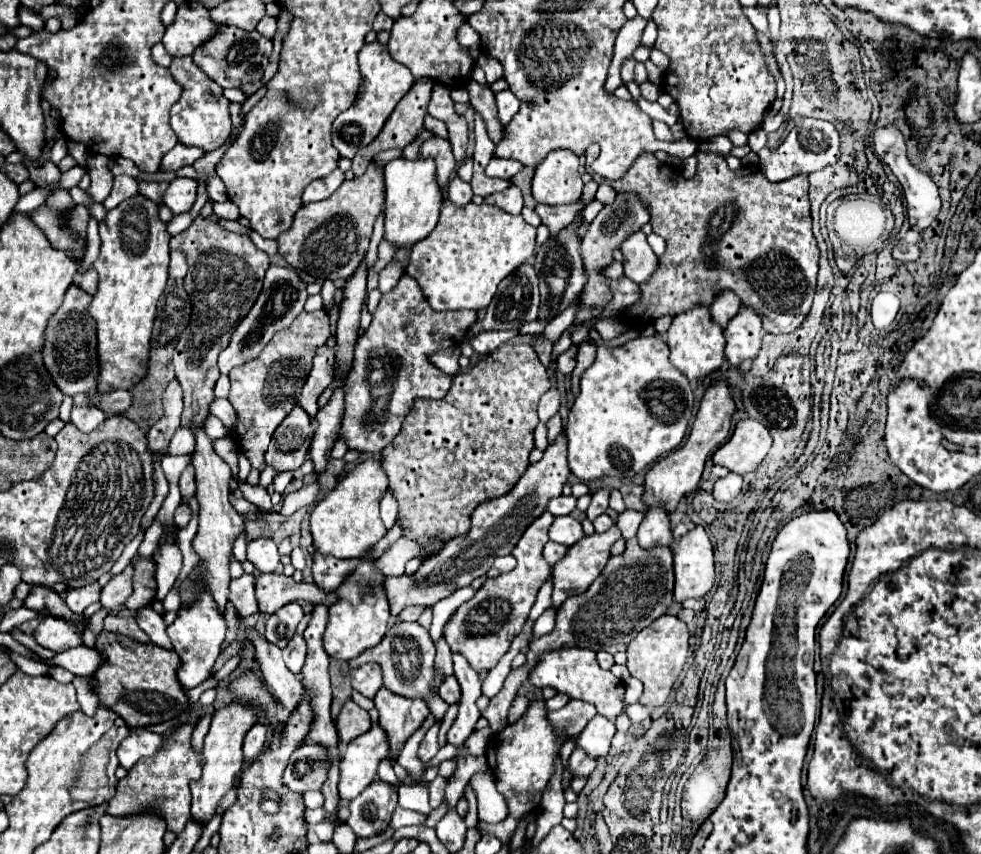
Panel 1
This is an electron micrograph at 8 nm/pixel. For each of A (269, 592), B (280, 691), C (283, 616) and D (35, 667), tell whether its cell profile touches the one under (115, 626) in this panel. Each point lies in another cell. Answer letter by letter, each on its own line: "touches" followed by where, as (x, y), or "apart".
A: apart
B: apart
C: apart
D: apart

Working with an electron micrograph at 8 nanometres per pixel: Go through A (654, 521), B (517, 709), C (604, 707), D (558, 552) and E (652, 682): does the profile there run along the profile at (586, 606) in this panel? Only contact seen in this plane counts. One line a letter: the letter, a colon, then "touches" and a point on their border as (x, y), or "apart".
A: touches (650, 547)
B: touches (509, 707)
C: touches (555, 649)
D: apart
E: touches (641, 630)

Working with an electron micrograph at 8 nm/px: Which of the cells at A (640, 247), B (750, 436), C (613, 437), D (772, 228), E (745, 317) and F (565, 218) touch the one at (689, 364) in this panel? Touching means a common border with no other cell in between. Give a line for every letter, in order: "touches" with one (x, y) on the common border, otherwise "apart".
A: apart
B: apart
C: touches (673, 363)
D: touches (691, 308)
E: touches (724, 344)
F: apart

